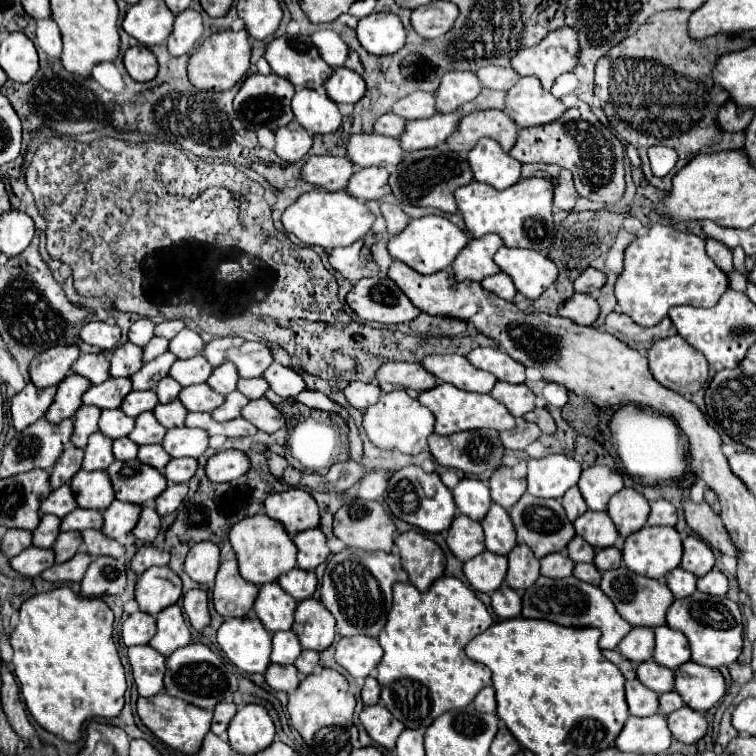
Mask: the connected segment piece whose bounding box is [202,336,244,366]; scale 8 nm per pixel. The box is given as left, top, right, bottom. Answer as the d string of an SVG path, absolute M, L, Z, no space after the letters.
M234 336L234 338L214 338L212 342L208 342L206 346L204 346L204 350L202 350L202 356L212 364L212 366L218 366L218 364L222 364L224 362L224 352L228 350L228 348L232 348L232 346L240 346L244 340L242 338L238 338L238 336Z

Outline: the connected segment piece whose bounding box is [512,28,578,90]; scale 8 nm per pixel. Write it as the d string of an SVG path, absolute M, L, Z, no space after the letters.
M572 28L550 32L538 46L524 48L512 58L512 68L520 76L536 76L544 90L550 90L554 80L570 72L578 62L578 40Z

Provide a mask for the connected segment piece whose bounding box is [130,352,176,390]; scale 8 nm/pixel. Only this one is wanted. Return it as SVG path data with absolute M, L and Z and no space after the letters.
M164 352L162 356L154 358L152 362L146 362L136 374L130 376L132 382L132 390L152 390L156 388L156 382L162 380L170 366L176 362L176 356L172 356L172 352Z

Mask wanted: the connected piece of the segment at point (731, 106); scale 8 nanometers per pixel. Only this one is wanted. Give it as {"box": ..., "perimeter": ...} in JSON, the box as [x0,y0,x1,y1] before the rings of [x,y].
{"box":[716,100,754,132],"perimeter":[[[728,100],[720,112],[718,112],[718,120],[716,120],[716,126],[722,130],[722,132],[744,132],[746,126],[750,124],[754,112],[748,110],[744,112],[742,116],[736,114],[736,104],[732,100]]]}

